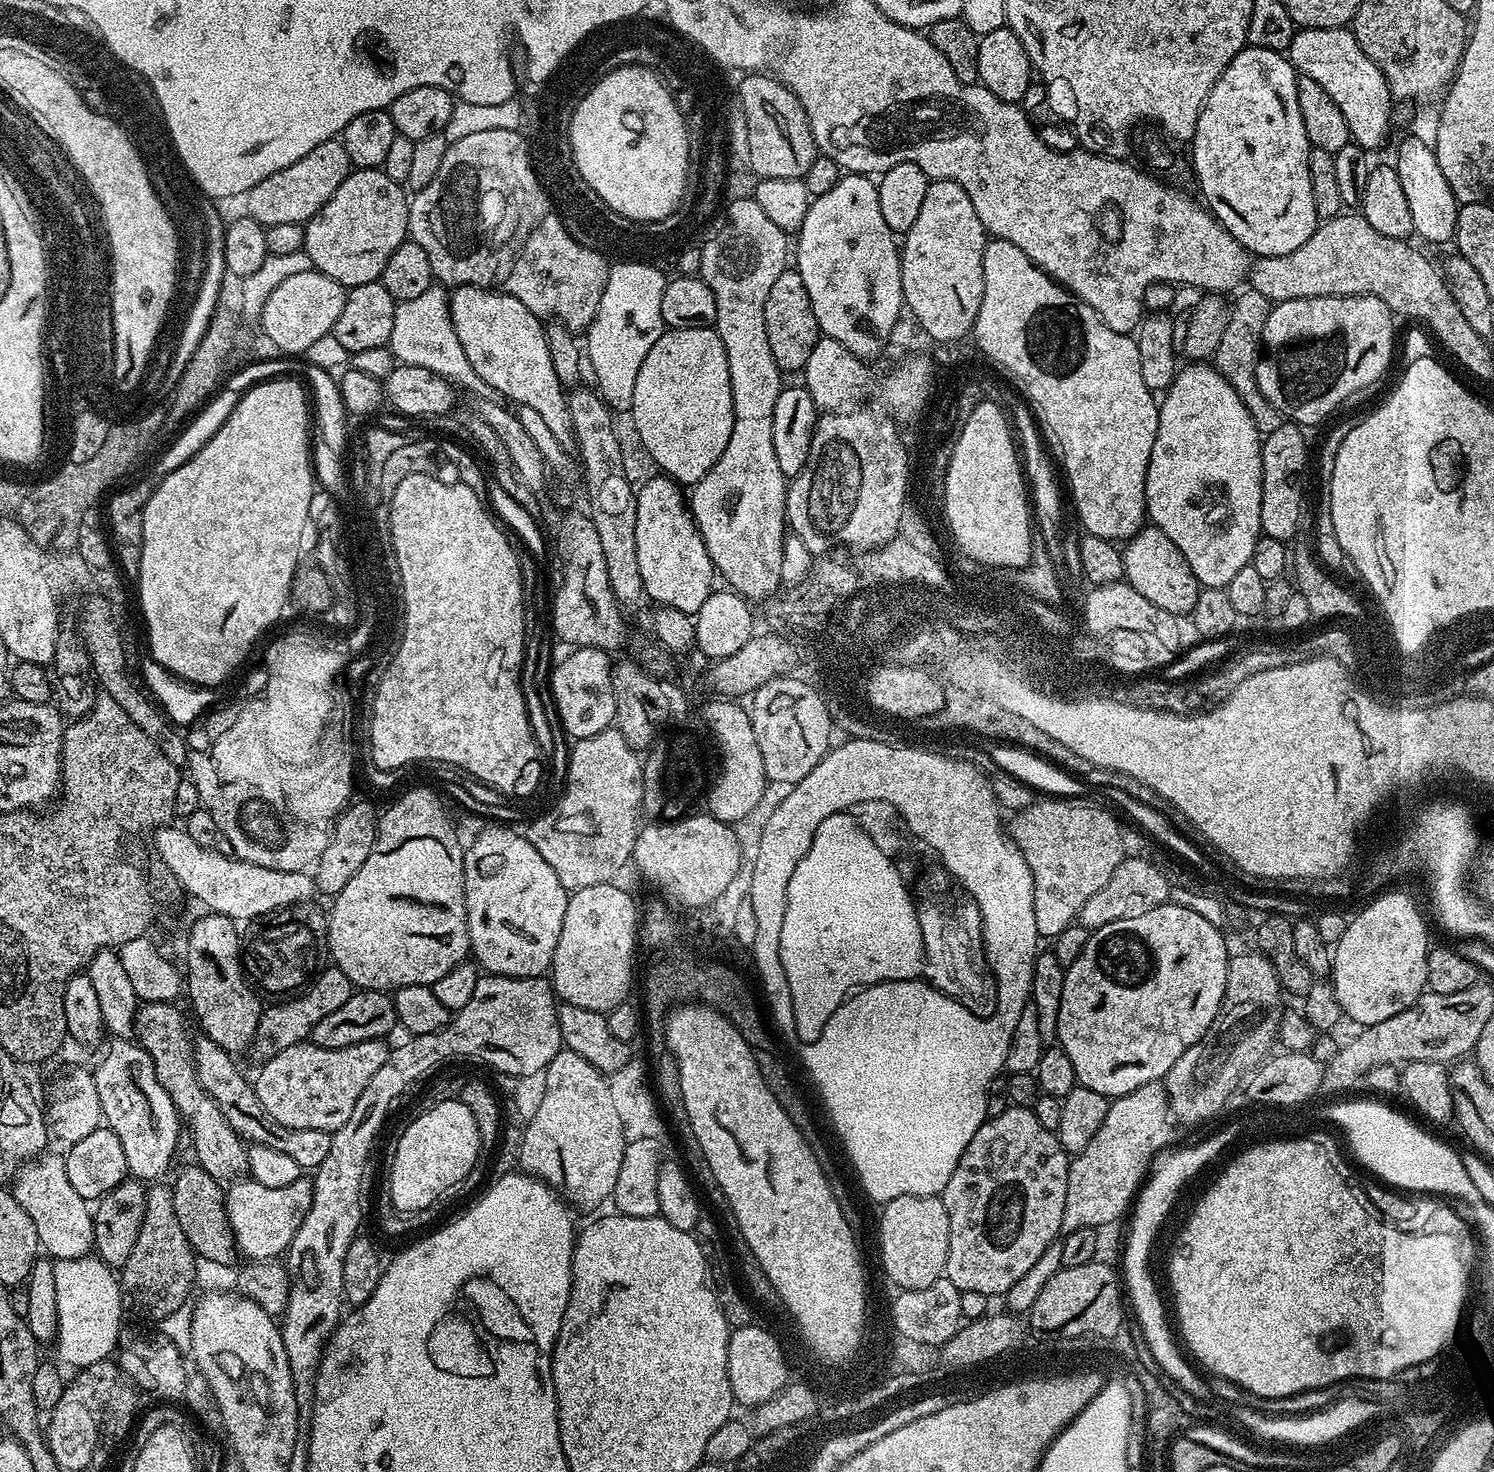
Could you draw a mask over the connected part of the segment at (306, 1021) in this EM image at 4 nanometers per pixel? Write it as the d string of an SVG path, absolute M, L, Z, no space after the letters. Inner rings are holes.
M328 966L309 992L304 992L293 1000L284 1000L281 1004L272 1004L269 1008L267 1005L260 1013L254 1041L254 1049L256 1048L257 1054L260 1055L259 1059L269 1060L274 1058L274 1054L282 1054L282 1050L290 1046L305 1043L311 1037L314 1026L318 1026L318 1022L322 1022L326 1014L331 1014L332 1011L338 1010L338 1006L344 1005L351 998L353 991L354 985L350 978L346 978L340 968Z

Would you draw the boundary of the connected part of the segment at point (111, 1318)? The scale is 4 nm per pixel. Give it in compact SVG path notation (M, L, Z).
M99 1258L56 1260L55 1266L54 1283L58 1286L58 1330L54 1350L62 1350L59 1359L65 1365L73 1364L73 1369L76 1370L109 1359L117 1351L122 1333L122 1293L117 1273Z

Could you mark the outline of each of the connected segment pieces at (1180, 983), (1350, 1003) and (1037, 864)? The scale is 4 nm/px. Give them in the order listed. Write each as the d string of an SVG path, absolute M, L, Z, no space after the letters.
M1169 902L1154 910L1146 910L1146 914L1138 914L1138 918L1122 918L1118 922L1110 922L1106 926L1095 929L1089 935L1082 954L1078 954L1078 958L1074 958L1074 962L1067 965L1065 986L1058 1009L1056 1039L1058 1047L1066 1050L1066 1055L1070 1057L1070 1063L1074 1065L1077 1085L1081 1088L1094 1090L1103 1096L1115 1098L1138 1090L1138 1086L1163 1081L1164 1077L1168 1075L1168 1071L1174 1066L1174 1062L1178 1062L1178 1058L1182 1058L1182 1054L1186 1054L1186 1050L1190 1050L1190 1046L1194 1046L1194 1042L1198 1042L1202 1038L1202 1034L1206 1034L1206 1030L1210 1030L1210 1022L1214 1022L1226 990L1229 959L1224 932L1214 927L1210 922L1206 922L1206 918L1202 918L1202 914L1194 914L1194 910L1182 906L1179 902Z
M1388 890L1369 899L1368 908L1349 919L1346 934L1342 934L1332 952L1330 983L1336 989L1341 1013L1347 1019L1349 1016L1356 1026L1377 1024L1386 1022L1386 1018L1394 1018L1394 1014L1409 1008L1426 988L1426 958L1430 947L1428 928L1415 902L1406 893L1394 891Z
M1084 798L1040 799L1037 804L1029 803L1015 813L1016 821L1010 824L1010 835L1023 850L1034 878L1034 926L1038 926L1040 937L1055 938L1062 934L1062 930L1077 923L1082 906L1086 906L1088 899L1110 882L1114 870L1118 870L1120 863L1126 859L1124 832L1106 809L1087 804Z

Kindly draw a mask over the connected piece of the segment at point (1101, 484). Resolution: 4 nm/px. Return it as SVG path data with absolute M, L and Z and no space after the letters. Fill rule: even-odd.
M992 238L985 243L982 278L984 279L982 306L978 310L974 329L977 346L984 351L986 359L993 360L1012 379L1013 386L1021 392L1019 395L1030 405L1031 413L1038 421L1047 443L1052 448L1056 447L1056 452L1060 455L1061 462L1064 463L1064 472L1068 475L1068 488L1072 491L1072 500L1076 503L1076 512L1080 515L1083 531L1089 536L1106 538L1113 542L1131 540L1146 524L1146 470L1150 466L1150 450L1154 450L1154 438L1158 438L1158 418L1160 417L1157 397L1148 389L1145 379L1142 378L1141 359L1138 356L1135 339L1127 332L1110 330L1110 326L1102 322L1102 318L1095 310L1086 306L1086 302L1073 296L1067 288L1056 283L1033 260L1026 258L1026 254L1022 254L1022 250L1014 246L1014 242Z

